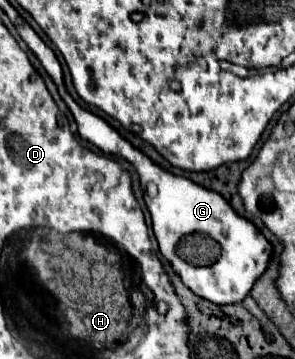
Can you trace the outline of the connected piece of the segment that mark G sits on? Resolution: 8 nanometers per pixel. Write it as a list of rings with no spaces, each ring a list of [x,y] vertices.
[[[22,23],[18,27],[18,33],[20,37],[26,41],[26,45],[32,49],[32,53],[38,57],[38,61],[42,63],[42,67],[46,69],[46,73],[52,77],[52,81],[58,85],[58,93],[60,97],[64,99],[64,103],[68,105],[70,113],[74,115],[76,123],[78,123],[78,133],[82,139],[88,139],[92,145],[96,145],[102,153],[108,153],[108,155],[118,155],[122,159],[126,159],[138,173],[140,177],[140,185],[146,183],[144,187],[144,201],[146,201],[146,207],[152,215],[152,225],[154,225],[154,235],[158,239],[158,247],[160,247],[160,253],[164,255],[166,261],[170,261],[172,269],[180,275],[182,283],[192,291],[192,293],[198,293],[198,297],[202,299],[208,299],[208,301],[214,301],[218,305],[224,305],[224,303],[240,303],[252,289],[254,281],[264,273],[266,265],[268,265],[268,259],[270,259],[270,253],[272,253],[272,247],[270,243],[258,233],[258,229],[254,227],[254,223],[250,223],[248,219],[242,219],[234,213],[234,209],[228,205],[228,201],[214,193],[214,191],[208,191],[196,183],[192,183],[190,179],[186,177],[178,177],[178,175],[172,175],[168,173],[166,169],[162,169],[160,165],[156,165],[150,157],[146,157],[142,151],[138,151],[136,147],[132,147],[114,127],[110,127],[102,117],[82,109],[72,97],[70,93],[66,91],[64,87],[64,79],[62,79],[62,69],[60,69],[60,63],[54,55],[54,51],[34,33],[34,29],[26,23]]]

